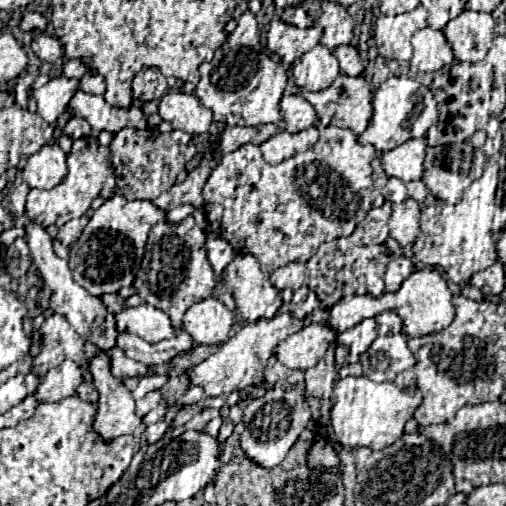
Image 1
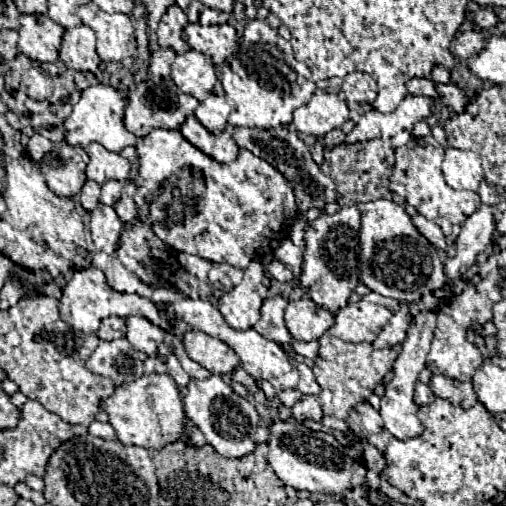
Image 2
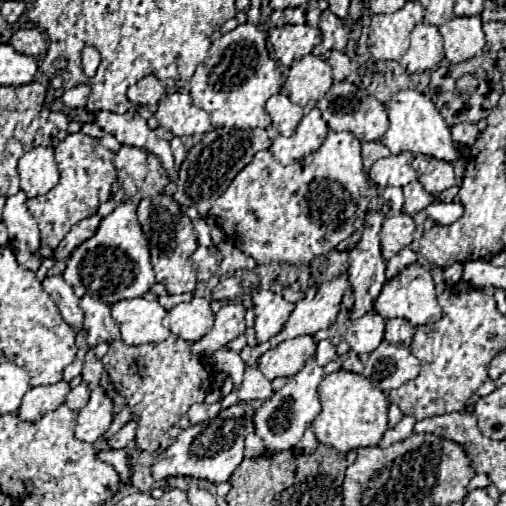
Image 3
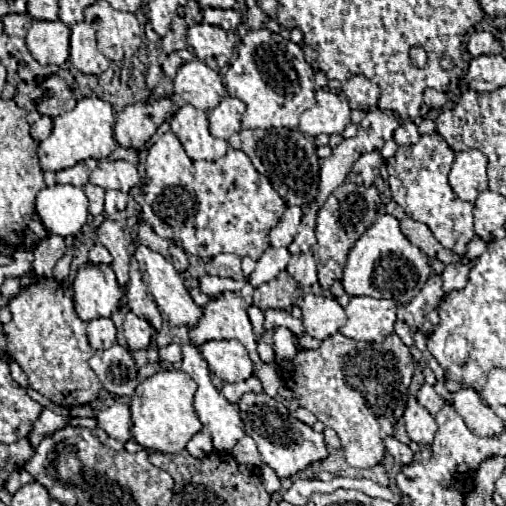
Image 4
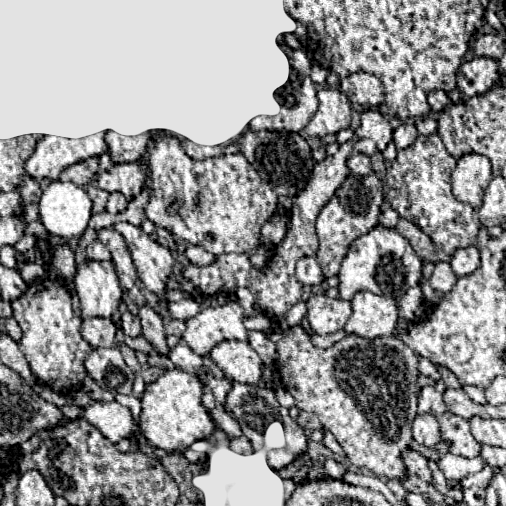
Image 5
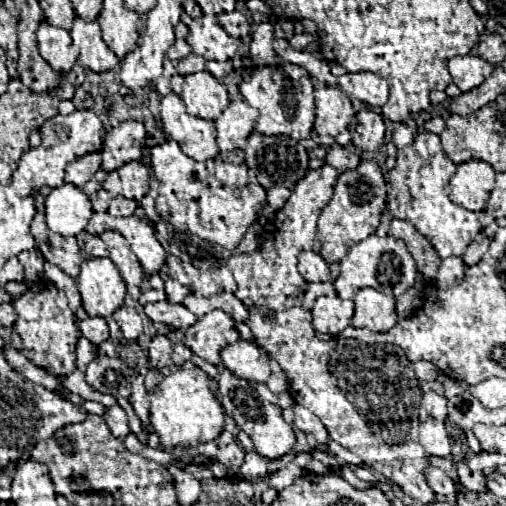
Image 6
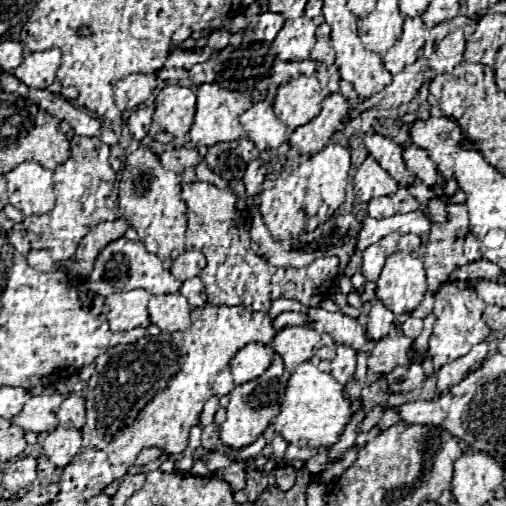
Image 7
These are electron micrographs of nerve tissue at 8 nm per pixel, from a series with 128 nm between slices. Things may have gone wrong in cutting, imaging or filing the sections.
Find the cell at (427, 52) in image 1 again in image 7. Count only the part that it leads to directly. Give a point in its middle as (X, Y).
(404, 53)

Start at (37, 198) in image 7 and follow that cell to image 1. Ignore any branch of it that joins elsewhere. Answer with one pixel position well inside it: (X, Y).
(47, 167)

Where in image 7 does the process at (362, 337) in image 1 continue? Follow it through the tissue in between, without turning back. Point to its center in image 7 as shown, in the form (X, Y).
(378, 321)

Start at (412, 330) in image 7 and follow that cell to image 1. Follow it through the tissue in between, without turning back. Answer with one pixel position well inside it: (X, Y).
(387, 322)

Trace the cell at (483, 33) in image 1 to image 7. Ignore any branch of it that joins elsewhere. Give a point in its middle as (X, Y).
(448, 52)

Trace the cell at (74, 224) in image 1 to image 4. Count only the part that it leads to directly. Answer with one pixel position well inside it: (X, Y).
(419, 235)

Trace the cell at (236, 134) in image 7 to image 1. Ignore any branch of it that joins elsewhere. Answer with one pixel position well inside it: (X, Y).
(242, 86)

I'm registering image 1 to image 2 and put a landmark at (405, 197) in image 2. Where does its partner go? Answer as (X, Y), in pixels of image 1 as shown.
(100, 197)

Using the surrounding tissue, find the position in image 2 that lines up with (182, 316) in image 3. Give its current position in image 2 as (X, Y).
(323, 316)

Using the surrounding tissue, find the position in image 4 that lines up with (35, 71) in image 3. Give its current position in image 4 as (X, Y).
(470, 71)

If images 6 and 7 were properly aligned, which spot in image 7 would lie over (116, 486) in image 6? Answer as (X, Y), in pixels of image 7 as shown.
(389, 486)

